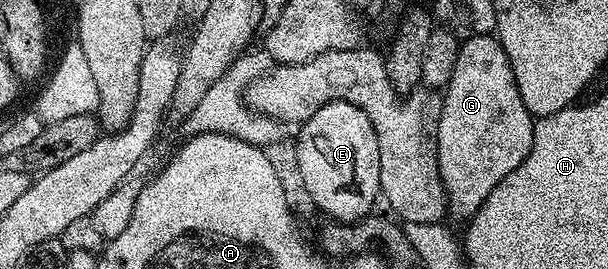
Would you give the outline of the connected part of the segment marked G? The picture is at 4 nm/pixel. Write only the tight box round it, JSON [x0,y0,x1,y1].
[438,35,535,222]

